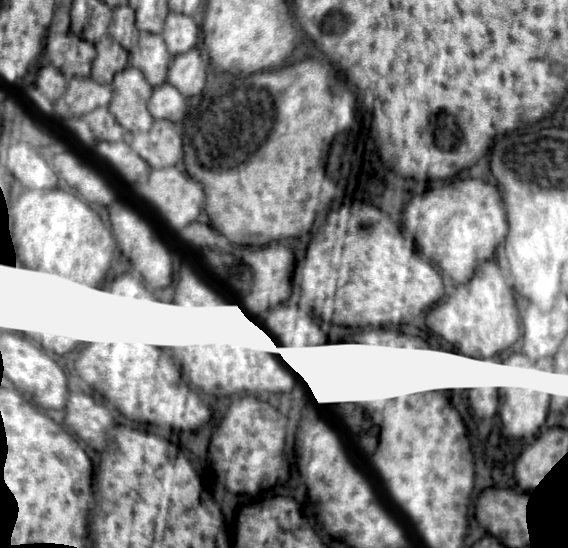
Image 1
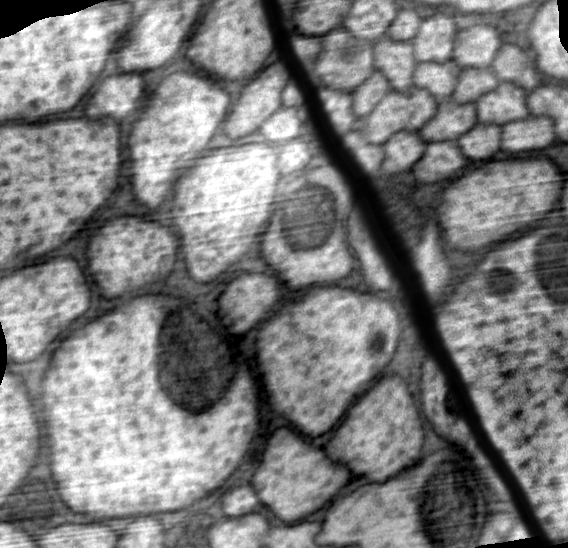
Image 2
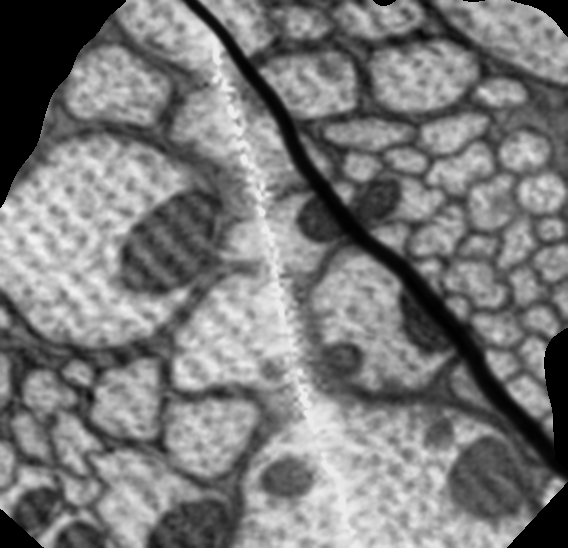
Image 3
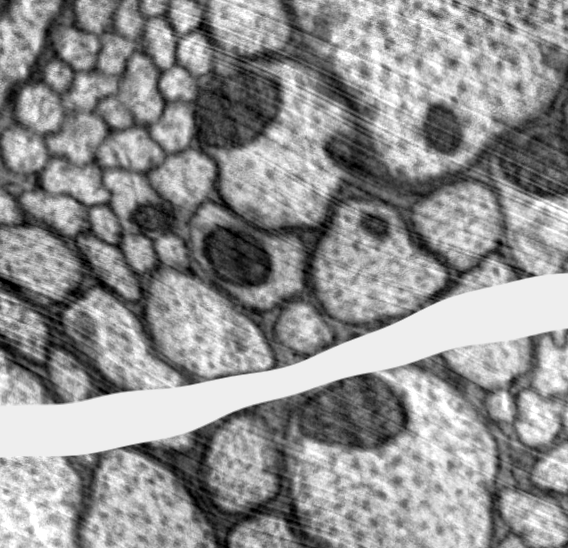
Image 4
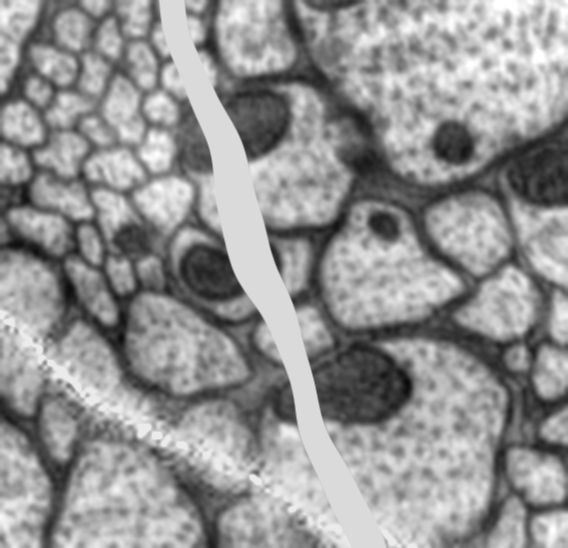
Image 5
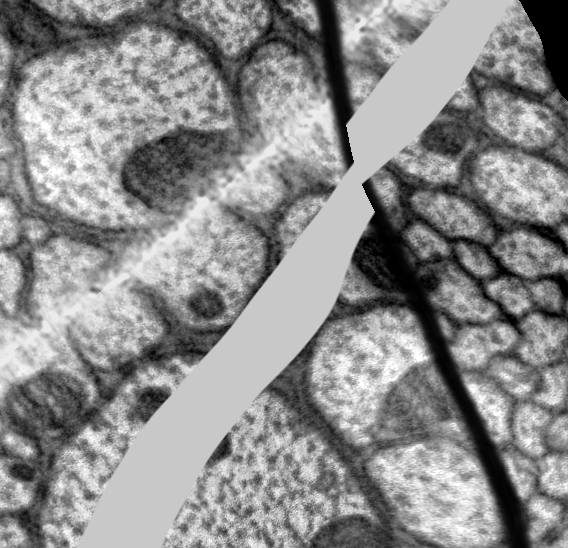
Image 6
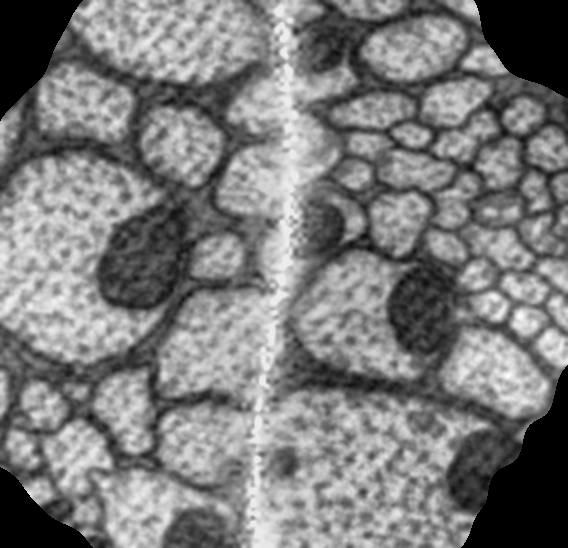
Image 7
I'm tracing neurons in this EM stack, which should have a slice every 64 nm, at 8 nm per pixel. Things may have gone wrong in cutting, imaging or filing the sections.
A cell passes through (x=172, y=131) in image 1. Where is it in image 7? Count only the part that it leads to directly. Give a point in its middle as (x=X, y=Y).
(x=445, y=247)

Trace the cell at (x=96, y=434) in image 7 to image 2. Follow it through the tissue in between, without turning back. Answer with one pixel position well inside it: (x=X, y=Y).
(x=294, y=545)

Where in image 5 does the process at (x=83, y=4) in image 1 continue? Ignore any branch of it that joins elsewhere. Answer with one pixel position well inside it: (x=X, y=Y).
(x=71, y=29)

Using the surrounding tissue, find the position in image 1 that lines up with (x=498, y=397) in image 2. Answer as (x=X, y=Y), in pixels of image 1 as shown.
(x=444, y=49)

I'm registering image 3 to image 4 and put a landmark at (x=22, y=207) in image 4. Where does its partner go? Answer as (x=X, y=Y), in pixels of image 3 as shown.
(x=480, y=107)

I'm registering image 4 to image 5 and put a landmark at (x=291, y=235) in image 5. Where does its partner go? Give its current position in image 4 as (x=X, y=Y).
(x=278, y=233)

